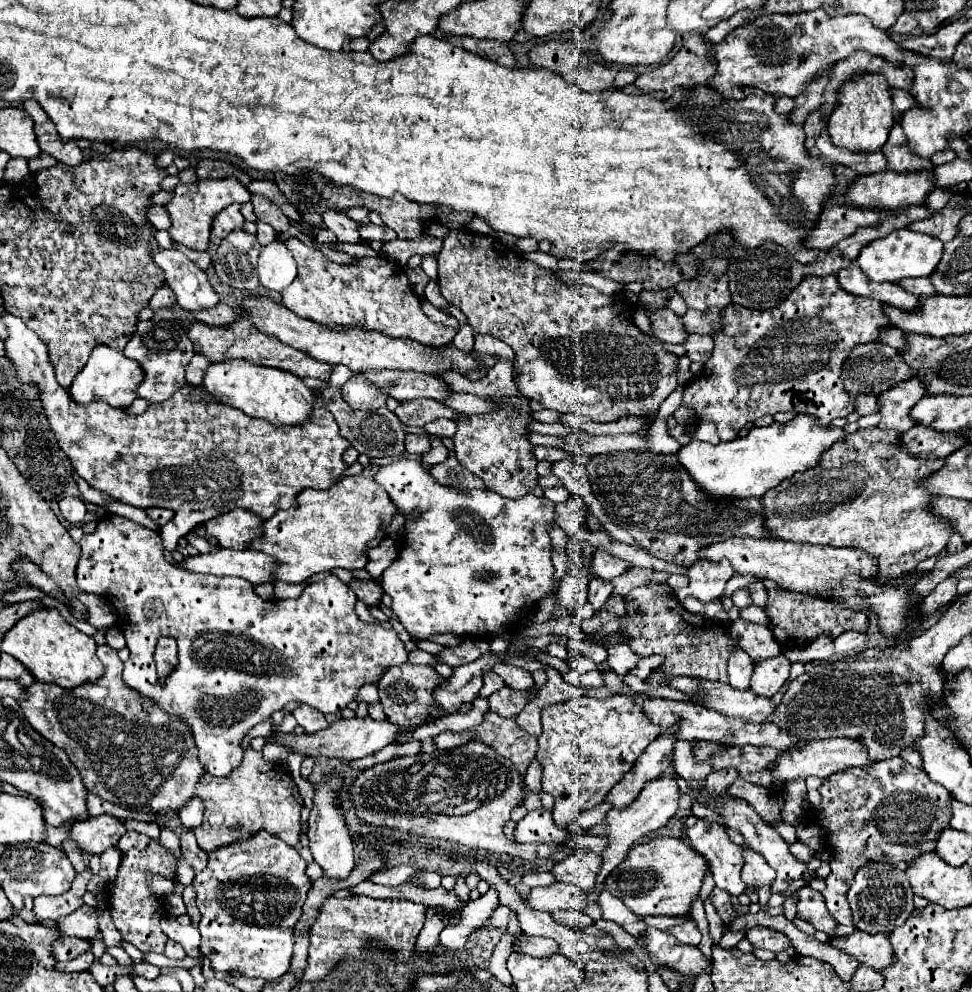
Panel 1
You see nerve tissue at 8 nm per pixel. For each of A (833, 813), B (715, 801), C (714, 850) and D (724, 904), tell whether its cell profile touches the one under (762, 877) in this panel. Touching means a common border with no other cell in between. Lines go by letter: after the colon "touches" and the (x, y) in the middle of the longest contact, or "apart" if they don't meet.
A: apart
B: touches (765, 862)
C: touches (741, 869)
D: apart

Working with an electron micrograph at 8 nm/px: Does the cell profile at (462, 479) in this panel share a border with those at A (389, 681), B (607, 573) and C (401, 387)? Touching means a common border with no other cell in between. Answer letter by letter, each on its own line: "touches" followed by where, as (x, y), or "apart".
A: apart
B: apart
C: apart

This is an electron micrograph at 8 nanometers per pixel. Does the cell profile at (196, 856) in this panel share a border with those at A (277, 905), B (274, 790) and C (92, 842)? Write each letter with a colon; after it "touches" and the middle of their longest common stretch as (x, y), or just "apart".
A: touches (205, 865)
B: touches (198, 844)
C: apart

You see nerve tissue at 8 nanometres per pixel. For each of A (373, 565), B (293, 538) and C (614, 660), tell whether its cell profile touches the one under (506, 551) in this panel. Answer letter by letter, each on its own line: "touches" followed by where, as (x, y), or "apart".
A: touches (392, 560)
B: touches (384, 490)
C: apart

